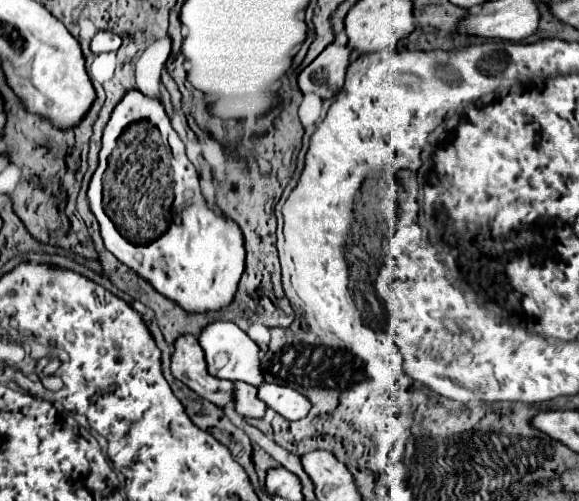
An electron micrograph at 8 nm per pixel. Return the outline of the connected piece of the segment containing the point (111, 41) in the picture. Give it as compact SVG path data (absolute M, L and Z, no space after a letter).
M98 31L90 43L90 49L94 55L100 55L100 53L108 53L108 51L118 51L120 47L120 39L116 33L110 33L110 31Z

